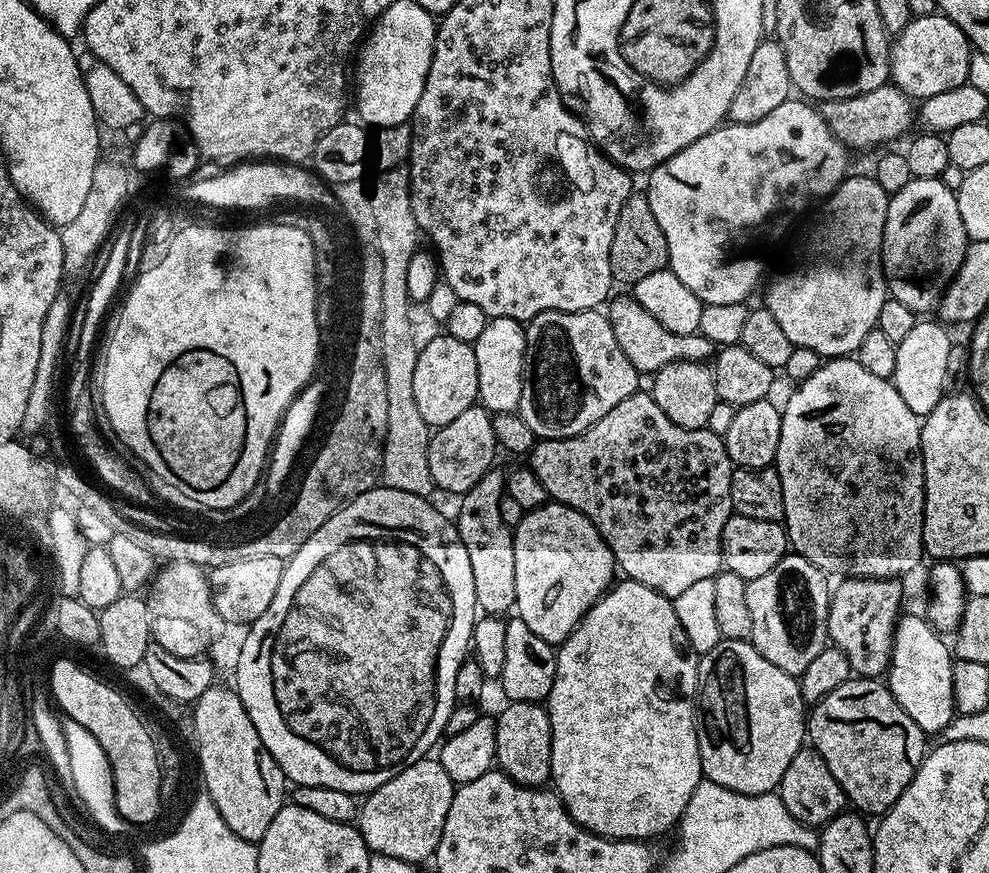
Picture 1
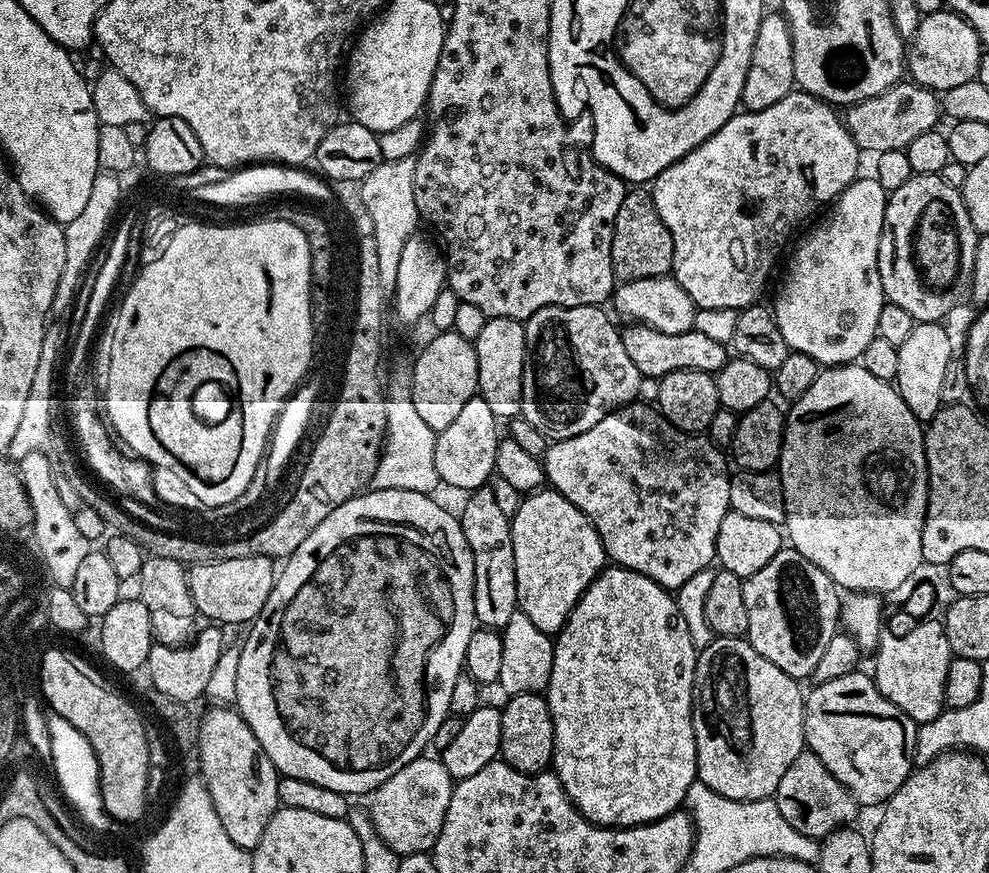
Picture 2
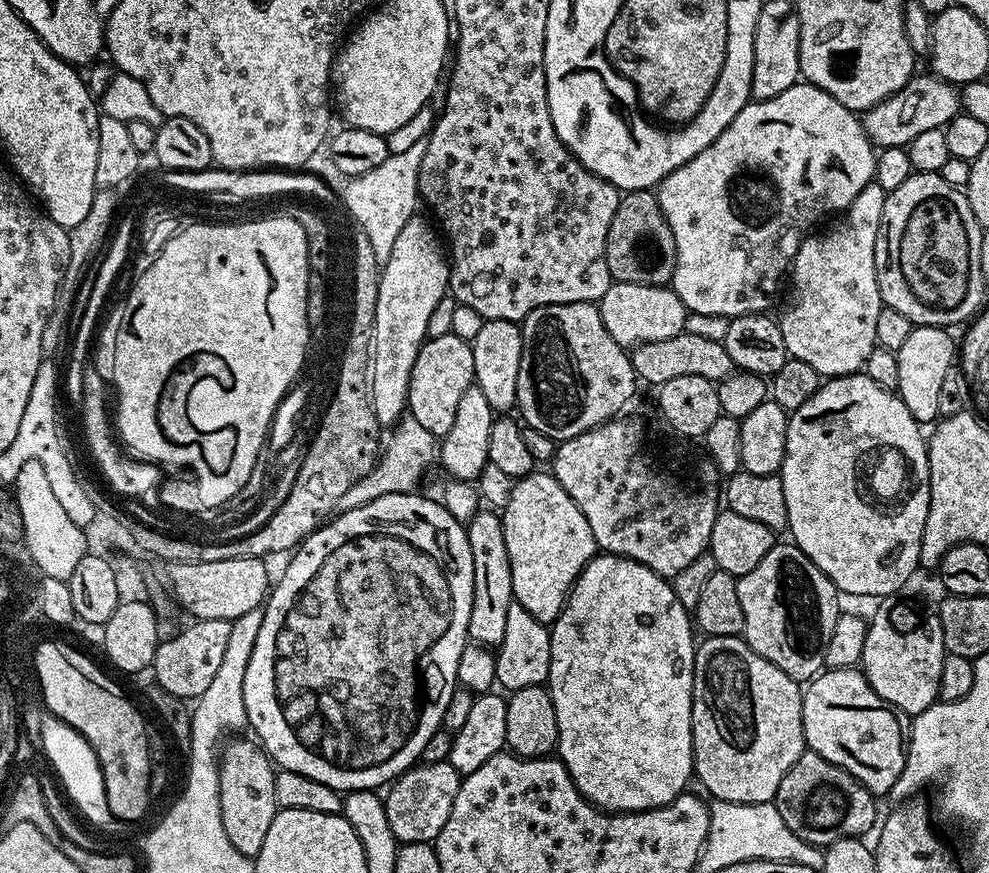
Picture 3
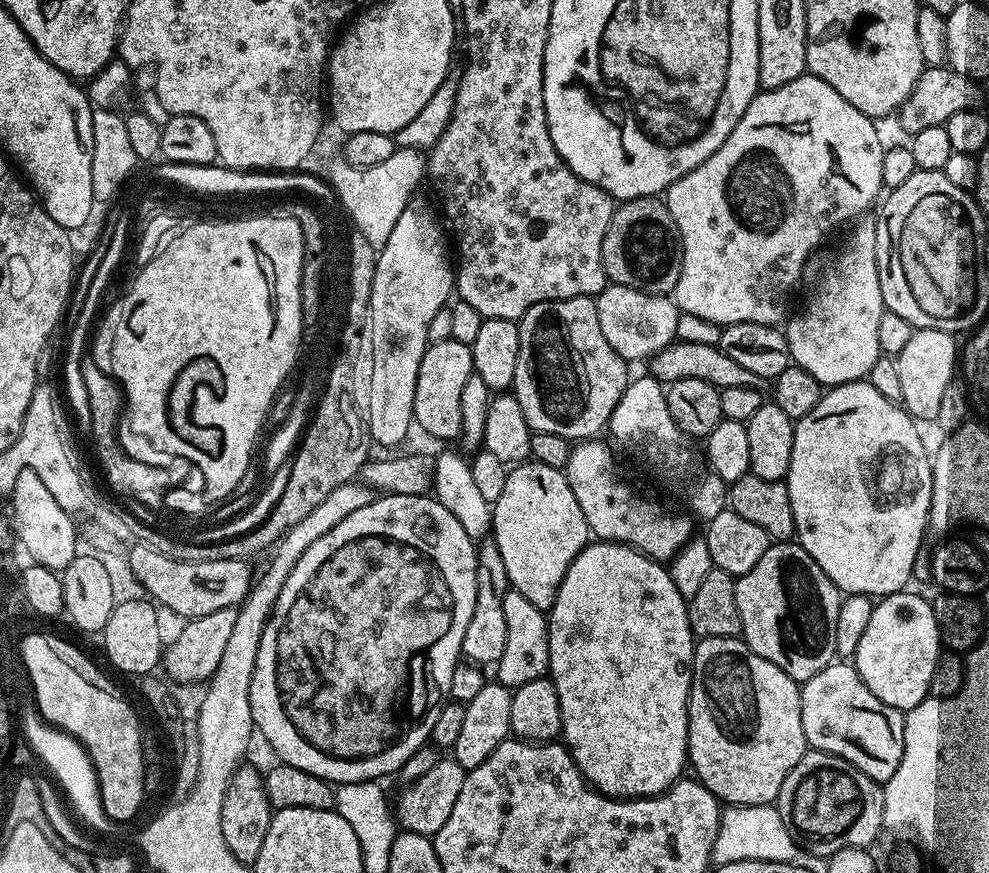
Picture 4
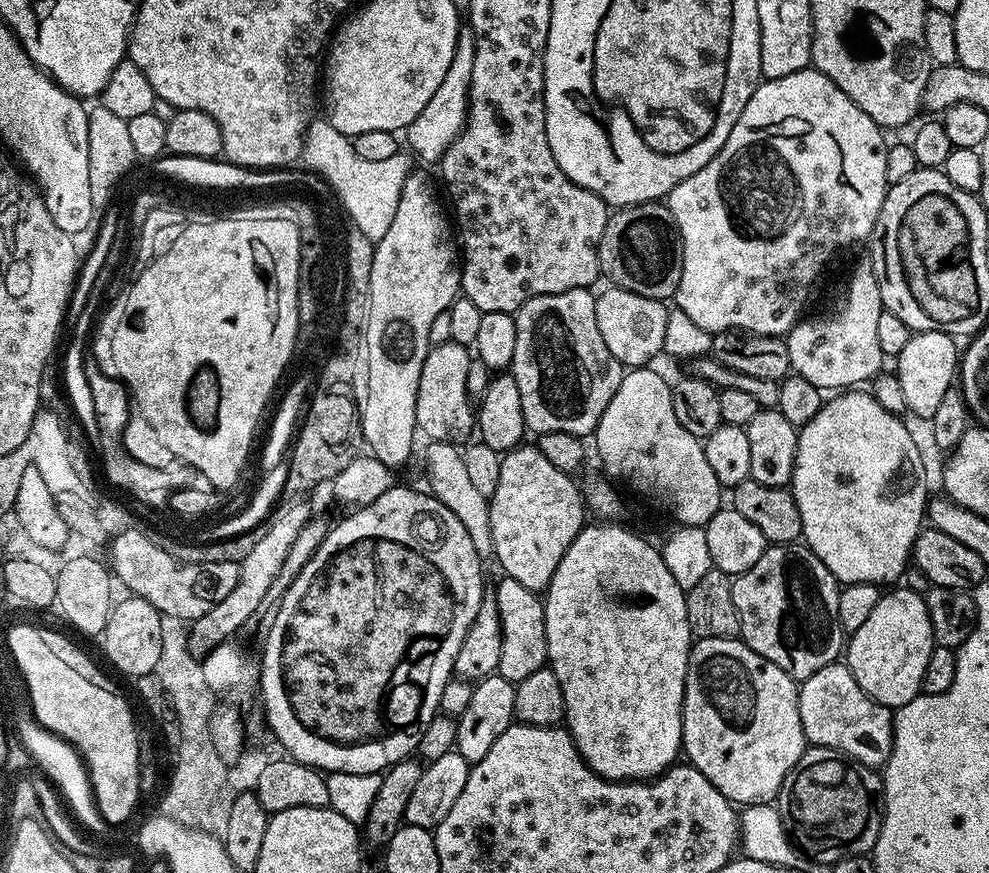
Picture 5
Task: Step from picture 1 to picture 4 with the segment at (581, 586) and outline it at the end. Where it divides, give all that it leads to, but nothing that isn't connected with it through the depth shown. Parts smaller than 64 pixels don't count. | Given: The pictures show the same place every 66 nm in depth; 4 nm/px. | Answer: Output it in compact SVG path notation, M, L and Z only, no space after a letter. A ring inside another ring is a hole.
M535 462L517 464L514 470L509 471L506 484L500 503L492 505L491 539L502 550L502 563L508 568L509 585L514 586L522 598L530 598L534 606L551 609L558 586L562 586L562 578L566 576L566 570L570 570L570 562L574 562L574 558L578 558L581 550L590 543L588 523L580 512L578 498L573 497L574 490L566 487L563 471L554 466Z

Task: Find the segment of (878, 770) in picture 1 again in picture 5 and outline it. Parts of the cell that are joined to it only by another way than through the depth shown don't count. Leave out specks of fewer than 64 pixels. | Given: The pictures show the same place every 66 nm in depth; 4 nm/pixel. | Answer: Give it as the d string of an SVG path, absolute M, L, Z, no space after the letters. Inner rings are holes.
M847 663L822 666L822 670L799 685L798 691L804 739L809 745L836 748L869 768L879 769L887 764L892 753L893 709L870 699L858 686Z

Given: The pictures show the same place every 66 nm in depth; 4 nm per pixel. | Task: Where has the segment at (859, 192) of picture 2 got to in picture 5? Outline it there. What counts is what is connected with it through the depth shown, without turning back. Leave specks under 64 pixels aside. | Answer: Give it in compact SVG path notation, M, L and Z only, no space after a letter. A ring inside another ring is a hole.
M864 262L853 270L852 277L848 280L848 293L845 294L844 301L833 312L828 312L825 316L812 316L809 320L801 318L788 332L786 343L792 363L791 371L797 376L806 378L806 382L814 382L814 386L822 390L829 390L828 388L848 390L853 386L863 385L860 384L863 380L864 383L871 381L872 377L877 376L886 364L882 346L878 346L878 318L881 311L882 305L874 270L871 263Z

